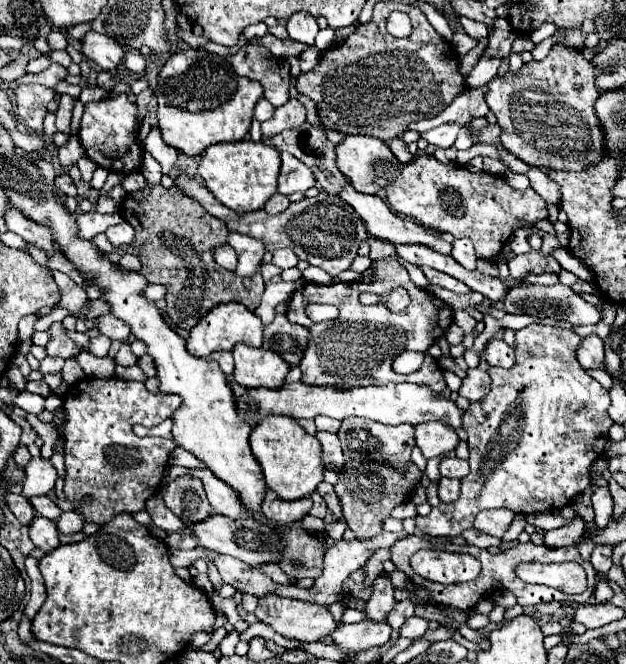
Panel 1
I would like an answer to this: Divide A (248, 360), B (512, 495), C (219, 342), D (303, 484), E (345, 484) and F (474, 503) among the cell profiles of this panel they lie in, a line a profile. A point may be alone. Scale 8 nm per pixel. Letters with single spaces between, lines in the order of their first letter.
A
B F
C
D
E

